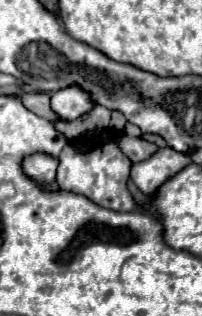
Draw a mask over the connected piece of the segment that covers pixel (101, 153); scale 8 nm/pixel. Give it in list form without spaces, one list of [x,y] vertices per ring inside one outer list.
[[[110,137],[104,141],[94,141],[88,147],[88,151],[78,149],[74,143],[66,143],[58,161],[60,163],[56,169],[56,183],[60,189],[80,193],[80,195],[88,197],[92,203],[112,209],[112,211],[134,211],[136,209],[136,199],[134,199],[132,191],[128,189],[132,161],[124,155],[116,137]]]

